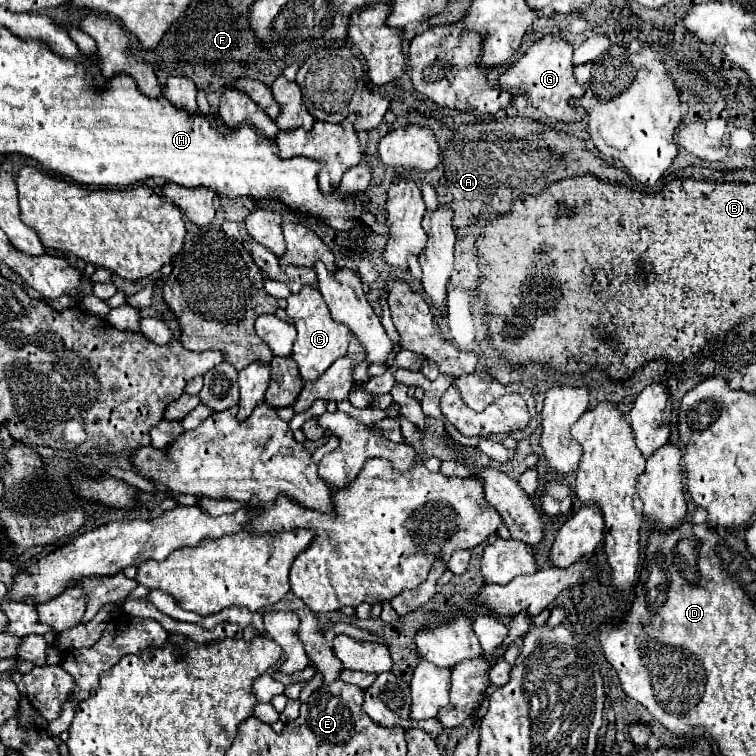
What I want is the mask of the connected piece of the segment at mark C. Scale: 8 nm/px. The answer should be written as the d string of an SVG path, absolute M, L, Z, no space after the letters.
M303 287L295 295L291 293L287 297L287 315L295 321L295 327L297 327L297 339L293 345L293 359L299 365L299 373L305 381L317 379L319 375L325 373L325 369L335 359L347 355L349 331L347 331L347 327L343 327L341 323L335 323L331 319L329 307L315 287Z

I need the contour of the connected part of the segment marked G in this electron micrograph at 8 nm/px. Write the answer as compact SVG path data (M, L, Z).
M545 35L543 39L533 43L527 53L499 77L499 85L503 89L527 91L531 103L535 105L535 119L537 115L547 115L547 123L573 123L573 117L575 121L583 119L583 109L575 109L569 105L571 99L583 97L583 87L575 81L573 67L573 47L557 35Z

